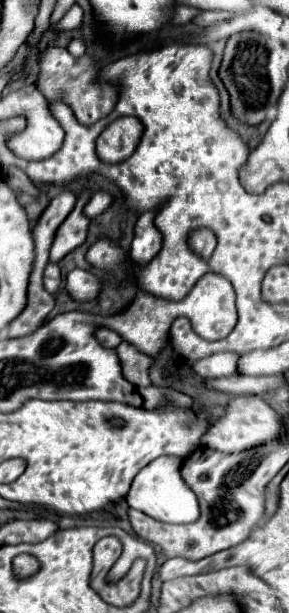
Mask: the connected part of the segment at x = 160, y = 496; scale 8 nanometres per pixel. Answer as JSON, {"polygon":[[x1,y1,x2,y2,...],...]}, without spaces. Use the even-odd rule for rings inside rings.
{"polygon":[[159,457,153,463,149,463,145,469,141,469,141,473,135,477,127,493,129,507,163,523,177,523,177,525,193,523,199,517,199,503,195,493,183,483,179,469,181,463,177,457]]}

